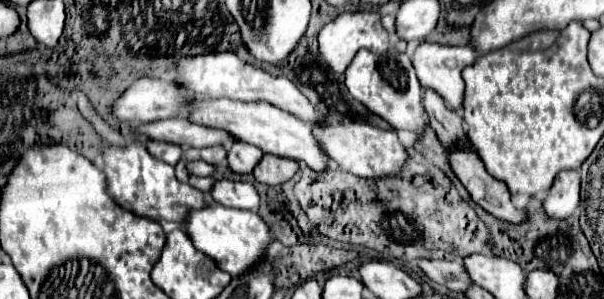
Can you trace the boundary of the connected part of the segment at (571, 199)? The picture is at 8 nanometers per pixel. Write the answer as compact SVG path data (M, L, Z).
M563 170L555 176L553 186L543 200L543 210L551 218L567 218L579 204L579 172Z

